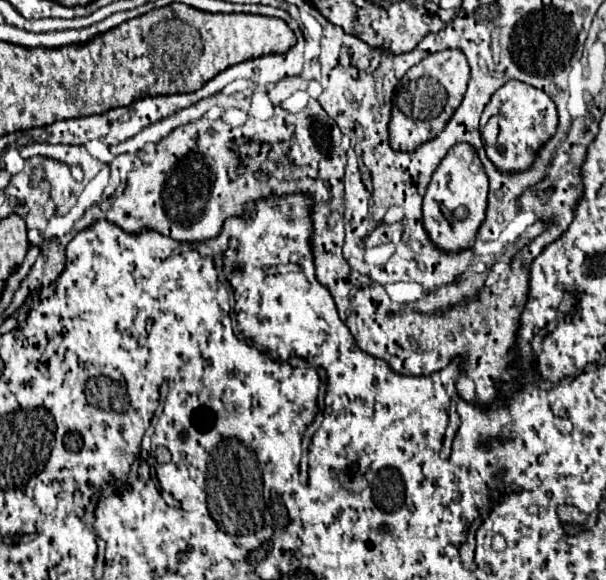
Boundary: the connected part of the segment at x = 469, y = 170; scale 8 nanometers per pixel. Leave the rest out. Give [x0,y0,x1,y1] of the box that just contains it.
[423,144,489,252]

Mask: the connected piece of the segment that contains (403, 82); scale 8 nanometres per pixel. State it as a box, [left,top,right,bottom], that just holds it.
[389,50,471,152]

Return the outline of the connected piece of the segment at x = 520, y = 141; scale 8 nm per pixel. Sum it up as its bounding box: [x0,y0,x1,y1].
[481,80,559,174]

